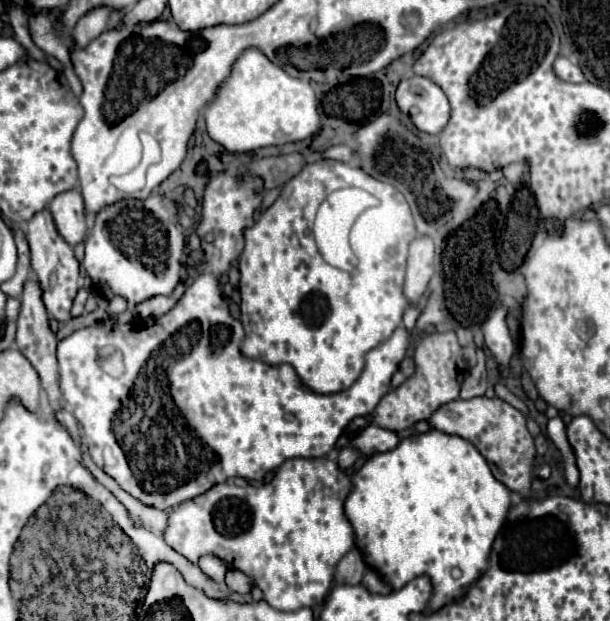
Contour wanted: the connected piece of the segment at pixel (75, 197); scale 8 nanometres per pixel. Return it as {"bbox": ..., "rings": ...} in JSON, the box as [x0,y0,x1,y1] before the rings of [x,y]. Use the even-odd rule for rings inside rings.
{"bbox":[49,189,85,245],"rings":[[[77,189],[63,191],[55,195],[55,199],[49,203],[49,209],[53,213],[55,225],[61,233],[61,237],[69,245],[77,245],[85,239],[85,207],[83,197]]]}

